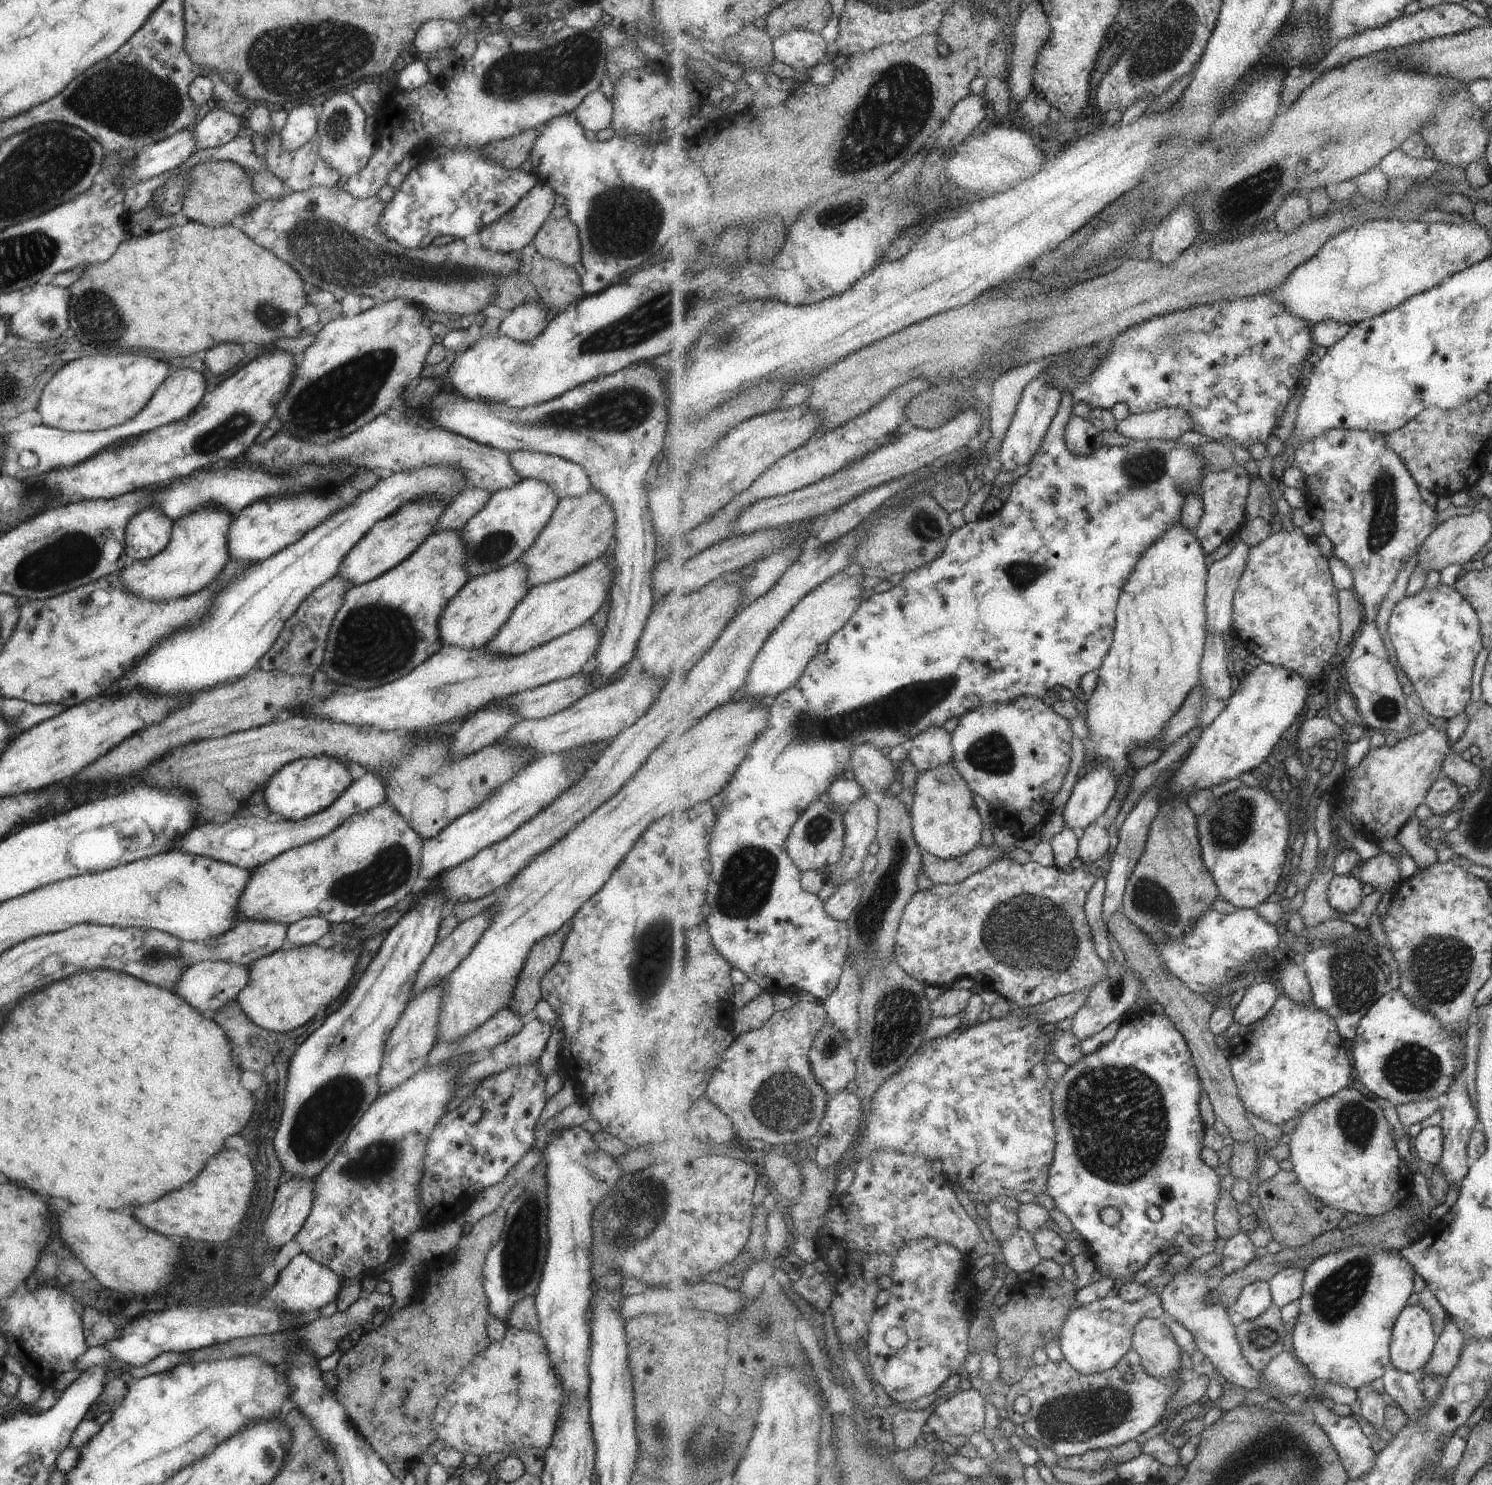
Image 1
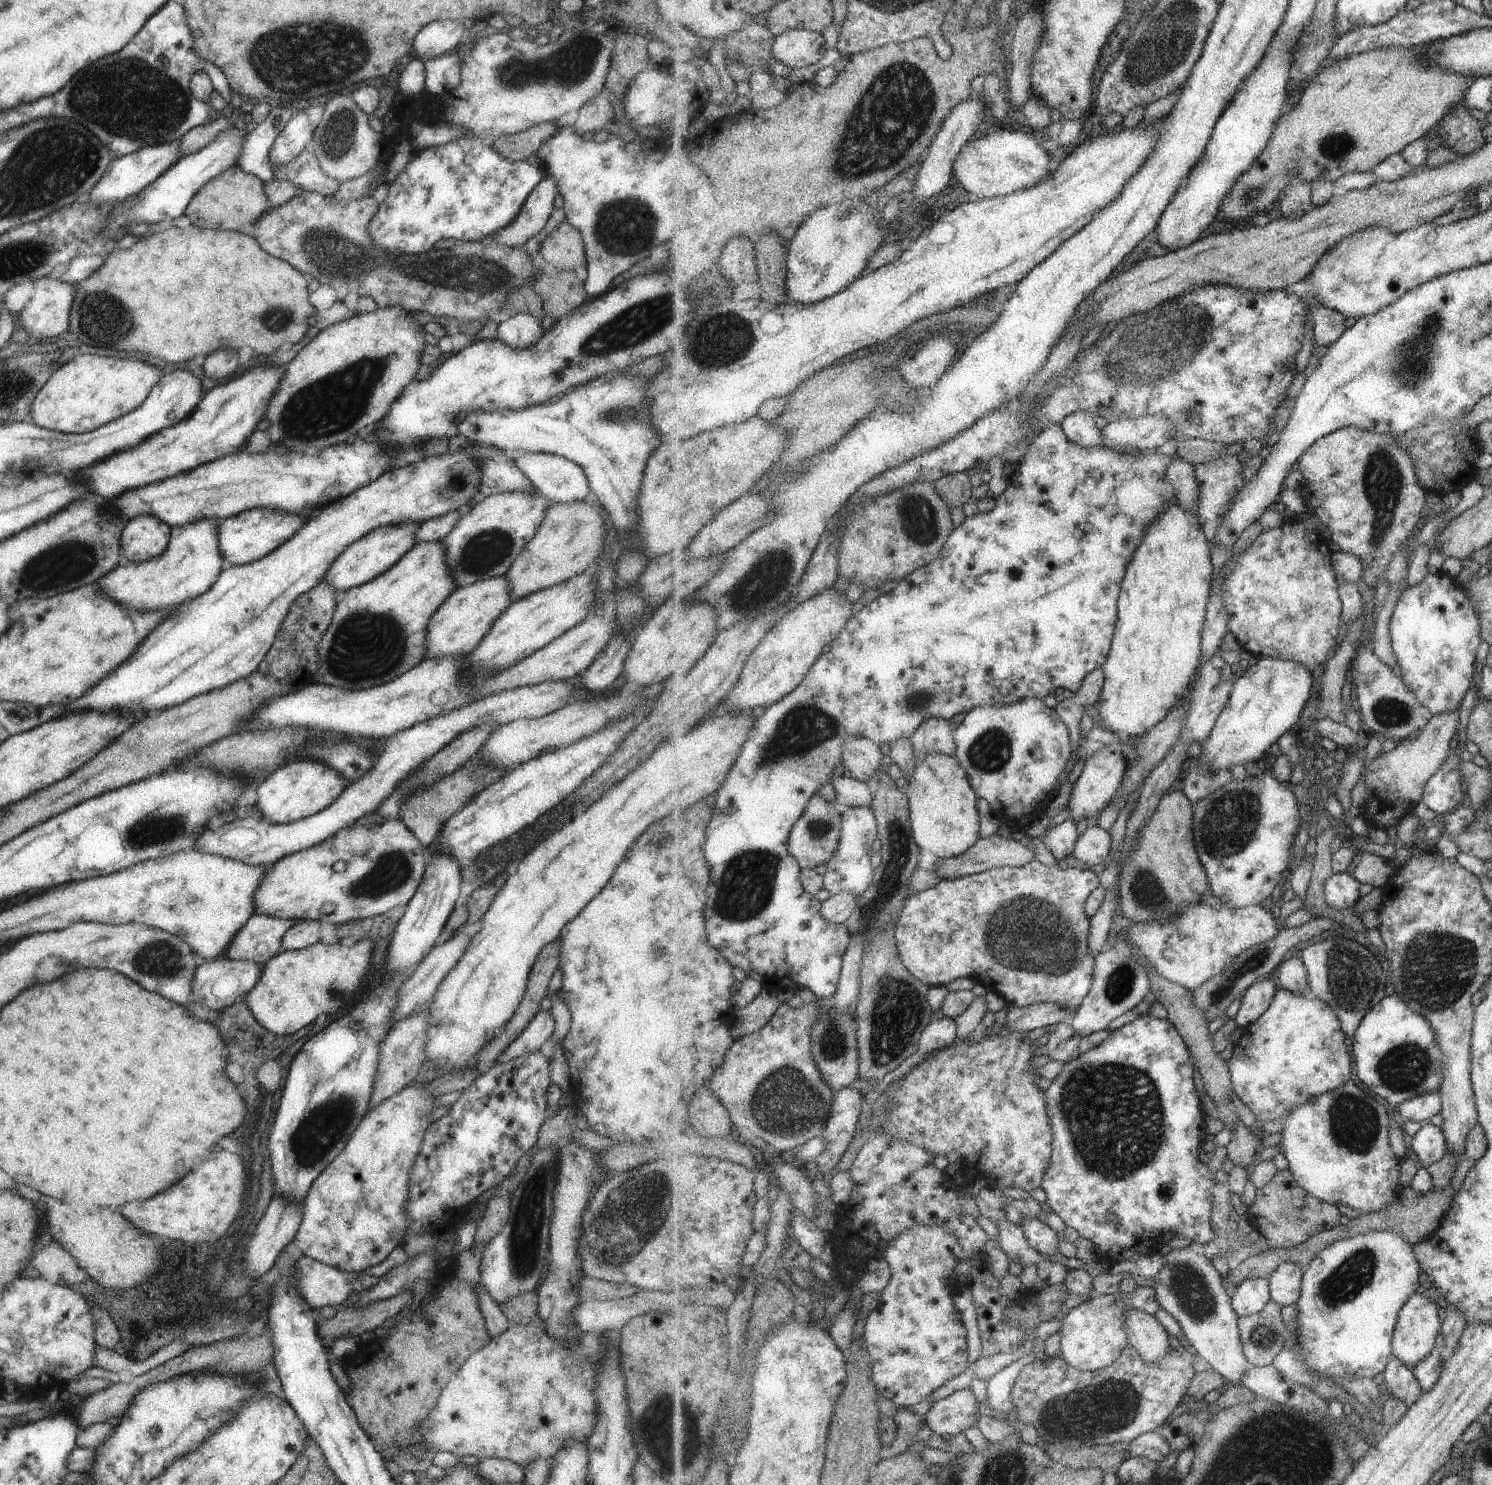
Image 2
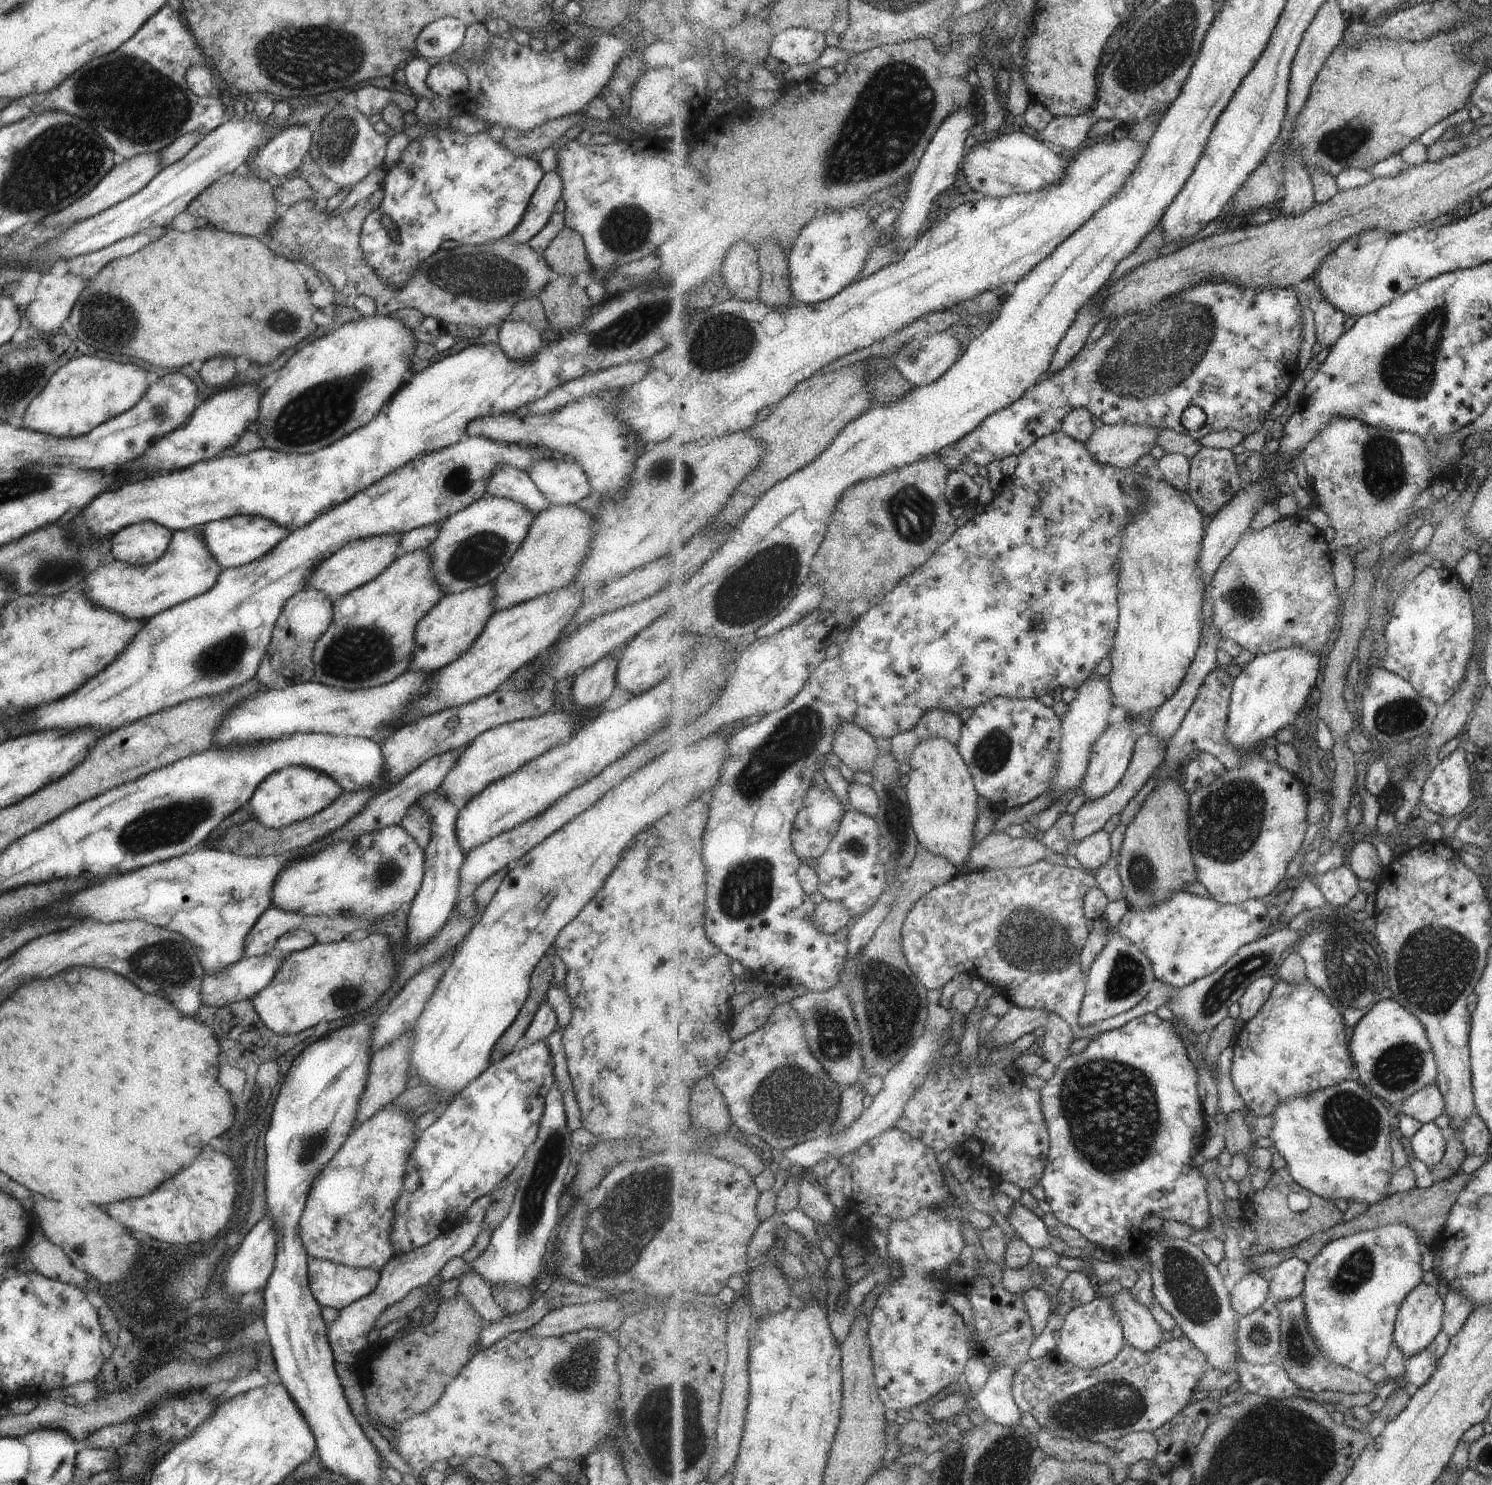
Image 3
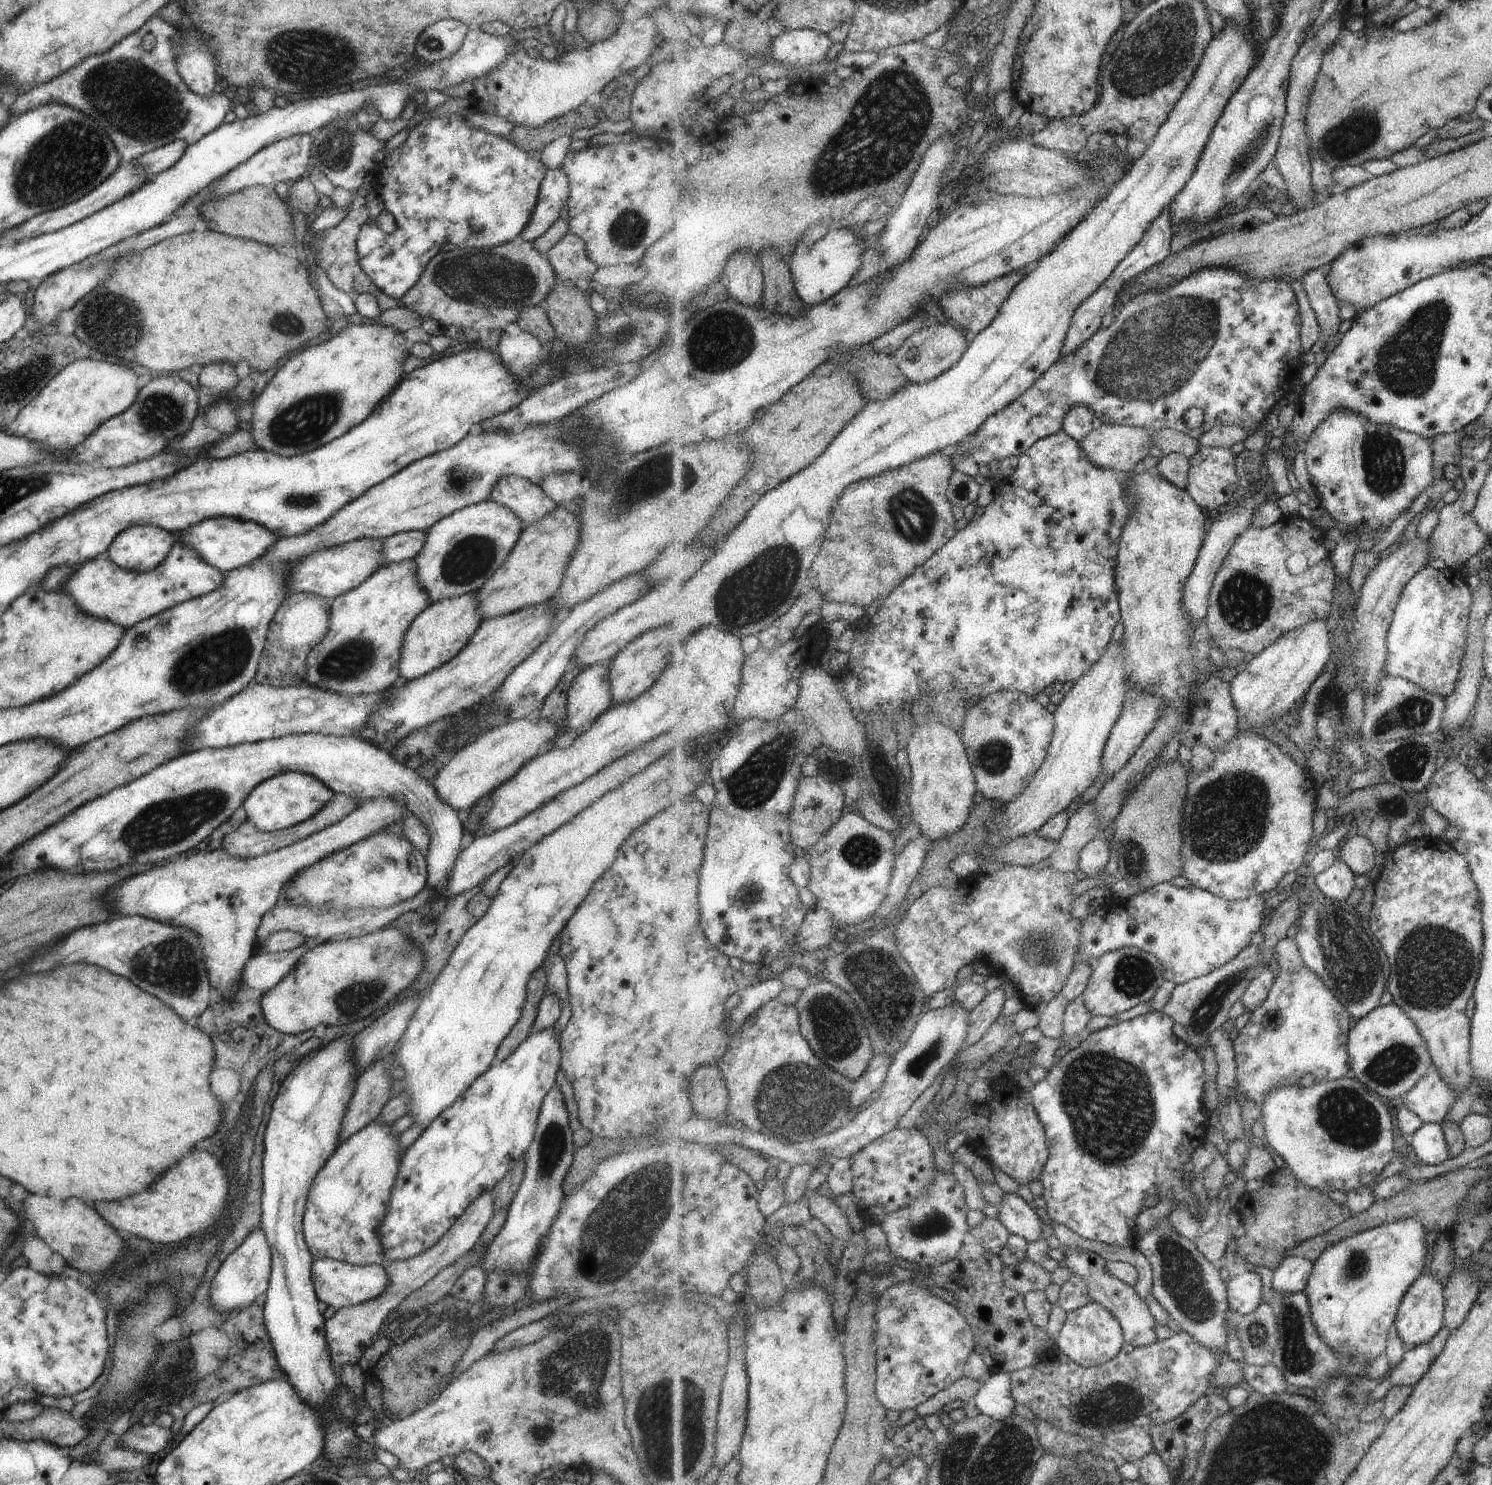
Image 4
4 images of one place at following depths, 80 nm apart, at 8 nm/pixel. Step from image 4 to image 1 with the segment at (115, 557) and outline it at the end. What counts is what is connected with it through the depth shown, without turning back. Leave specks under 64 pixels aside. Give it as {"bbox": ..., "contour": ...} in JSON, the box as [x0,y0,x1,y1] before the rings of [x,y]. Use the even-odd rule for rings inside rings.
{"bbox":[123,507,172,561],"contour":[[[145,507],[129,517],[124,527],[123,554],[140,561],[163,550],[170,539],[172,520],[155,507]]]}

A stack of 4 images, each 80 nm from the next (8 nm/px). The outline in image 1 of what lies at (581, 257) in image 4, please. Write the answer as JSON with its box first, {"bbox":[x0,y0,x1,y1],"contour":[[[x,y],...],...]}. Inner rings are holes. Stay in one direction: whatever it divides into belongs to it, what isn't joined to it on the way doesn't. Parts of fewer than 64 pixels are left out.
{"bbox":[530,216,580,265],"contour":[[[565,216],[547,218],[530,240],[541,257],[557,259],[563,264],[572,265],[580,260],[580,244],[575,225]]]}

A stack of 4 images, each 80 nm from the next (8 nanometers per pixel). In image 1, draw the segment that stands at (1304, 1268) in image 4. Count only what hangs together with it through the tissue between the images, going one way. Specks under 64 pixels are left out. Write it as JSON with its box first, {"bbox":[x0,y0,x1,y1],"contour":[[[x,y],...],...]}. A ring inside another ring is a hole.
{"bbox":[1270,1267,1306,1308],"contour":[[[1297,1267],[1283,1269],[1270,1280],[1272,1297],[1278,1307],[1283,1308],[1293,1300],[1300,1300],[1304,1295],[1306,1271]]]}

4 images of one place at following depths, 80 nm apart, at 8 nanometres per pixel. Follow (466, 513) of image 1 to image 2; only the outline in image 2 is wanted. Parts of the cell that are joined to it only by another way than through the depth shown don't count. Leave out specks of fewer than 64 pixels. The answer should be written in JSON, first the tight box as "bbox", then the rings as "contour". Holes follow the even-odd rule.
{"bbox":[414,494,481,543],"contour":[[[477,494],[473,496],[473,499],[469,499],[465,506],[423,521],[414,532],[415,543],[441,541],[452,527],[455,526],[459,518],[461,518],[472,506],[475,506],[480,498],[481,496]]]}

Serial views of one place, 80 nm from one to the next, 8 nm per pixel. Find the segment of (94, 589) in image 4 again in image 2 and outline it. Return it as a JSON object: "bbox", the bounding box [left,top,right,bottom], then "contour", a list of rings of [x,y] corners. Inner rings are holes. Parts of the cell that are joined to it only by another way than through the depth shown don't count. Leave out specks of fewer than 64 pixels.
{"bbox":[95,518,226,611],"contour":[[[202,518],[170,528],[165,550],[148,561],[117,563],[95,584],[111,600],[129,610],[152,611],[183,604],[205,592],[226,566],[216,544],[217,519]]]}

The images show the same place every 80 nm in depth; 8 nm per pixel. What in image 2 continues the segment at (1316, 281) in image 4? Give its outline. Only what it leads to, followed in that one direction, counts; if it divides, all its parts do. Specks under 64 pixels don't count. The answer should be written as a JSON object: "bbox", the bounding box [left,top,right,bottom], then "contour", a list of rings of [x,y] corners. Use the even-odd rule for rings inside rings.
{"bbox":[1310,306,1346,347],"contour":[[[1311,306],[1310,319],[1314,323],[1314,342],[1318,346],[1330,347],[1346,332],[1345,317],[1337,311],[1325,307]]]}

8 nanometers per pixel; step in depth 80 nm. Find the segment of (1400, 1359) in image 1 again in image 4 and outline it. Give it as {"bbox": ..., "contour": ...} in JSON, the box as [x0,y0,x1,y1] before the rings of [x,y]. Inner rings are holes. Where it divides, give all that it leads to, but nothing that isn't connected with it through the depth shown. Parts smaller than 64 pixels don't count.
{"bbox":[1396,1272,1446,1349],"contour":[[[1430,1272],[1421,1274],[1418,1281],[1411,1286],[1410,1290],[1407,1290],[1406,1298],[1403,1298],[1402,1306],[1399,1308],[1396,1326],[1406,1349],[1430,1342],[1443,1329],[1446,1313],[1446,1285],[1443,1286],[1435,1276]]]}

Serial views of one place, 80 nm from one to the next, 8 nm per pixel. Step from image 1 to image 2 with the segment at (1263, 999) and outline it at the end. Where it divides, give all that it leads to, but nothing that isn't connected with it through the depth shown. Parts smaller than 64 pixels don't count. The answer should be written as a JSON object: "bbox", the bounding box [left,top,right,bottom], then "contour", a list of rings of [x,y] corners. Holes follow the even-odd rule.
{"bbox":[1234,977,1279,1031],"contour":[[[1273,977],[1251,985],[1241,998],[1240,1008],[1234,1017],[1241,1031],[1257,1022],[1273,1004],[1279,985]]]}

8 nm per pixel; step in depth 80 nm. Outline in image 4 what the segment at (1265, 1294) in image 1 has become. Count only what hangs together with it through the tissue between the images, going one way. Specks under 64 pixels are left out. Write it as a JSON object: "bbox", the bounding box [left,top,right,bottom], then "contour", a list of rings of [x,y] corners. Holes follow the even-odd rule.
{"bbox":[1227,1270,1265,1317],"contour":[[[1250,1270],[1235,1276],[1227,1284],[1227,1292],[1230,1308],[1240,1317],[1256,1312],[1265,1293],[1261,1276]]]}

